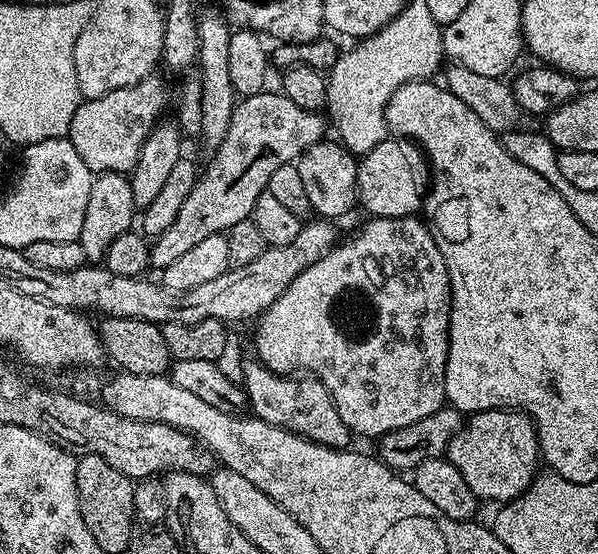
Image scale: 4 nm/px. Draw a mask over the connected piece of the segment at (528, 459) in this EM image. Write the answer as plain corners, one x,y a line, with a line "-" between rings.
483,409
463,424
445,456
483,502
515,501
539,472
538,432
527,413
519,413
517,409

